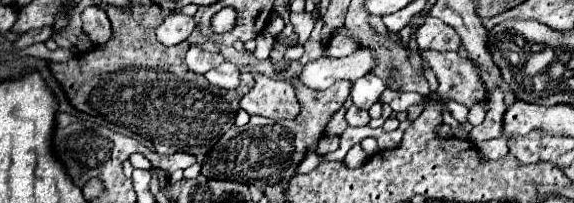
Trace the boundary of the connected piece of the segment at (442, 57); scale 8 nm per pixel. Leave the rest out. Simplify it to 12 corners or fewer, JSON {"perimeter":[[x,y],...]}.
{"perimeter":[[421,50],[439,80],[437,94],[467,108],[487,88],[467,56]]}

